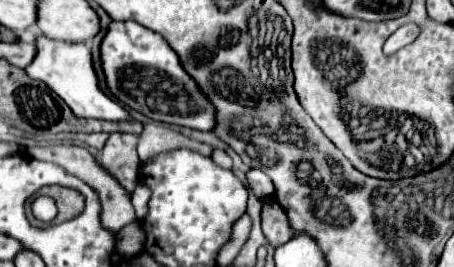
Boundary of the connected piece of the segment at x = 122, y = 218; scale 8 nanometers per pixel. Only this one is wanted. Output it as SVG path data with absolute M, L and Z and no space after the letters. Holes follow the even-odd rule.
M47 146L47 148L27 148L27 154L37 158L37 160L47 160L47 162L55 162L55 164L61 164L69 174L73 176L79 176L83 182L89 182L89 186L99 192L101 196L101 206L103 206L103 224L107 230L111 230L115 235L127 224L135 222L137 218L145 216L145 204L147 204L147 198L151 196L149 188L145 188L145 184L139 184L135 188L135 192L129 196L129 192L113 178L111 172L107 172L99 160L83 146ZM133 200L133 204L131 204ZM135 208L135 210L133 210ZM137 212L137 216L135 216Z

